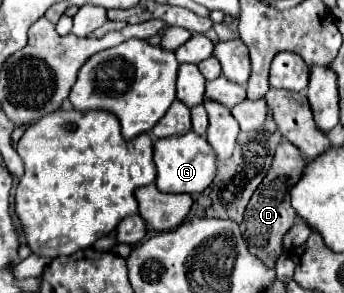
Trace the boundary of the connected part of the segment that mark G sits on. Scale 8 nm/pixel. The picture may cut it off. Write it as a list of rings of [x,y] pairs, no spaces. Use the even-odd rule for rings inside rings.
[[[189,131],[185,135],[155,139],[153,149],[155,149],[155,165],[157,165],[155,185],[159,191],[193,195],[205,191],[213,183],[217,171],[217,157],[205,137],[199,137],[193,131]]]

